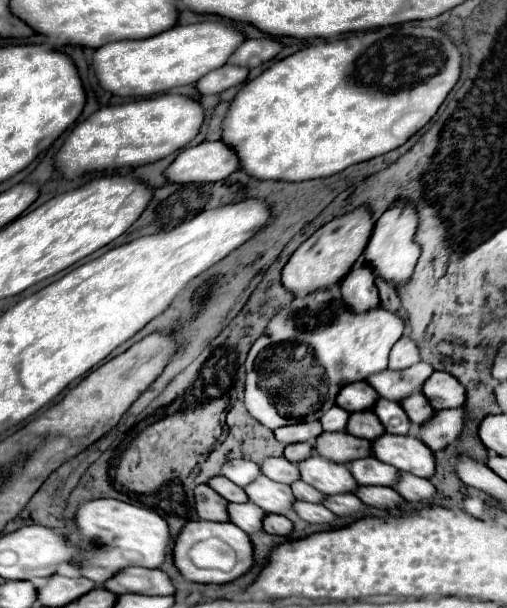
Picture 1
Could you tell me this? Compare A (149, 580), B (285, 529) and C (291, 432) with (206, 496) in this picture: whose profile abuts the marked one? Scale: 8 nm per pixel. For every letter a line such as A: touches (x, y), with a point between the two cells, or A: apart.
A: apart
B: apart
C: apart

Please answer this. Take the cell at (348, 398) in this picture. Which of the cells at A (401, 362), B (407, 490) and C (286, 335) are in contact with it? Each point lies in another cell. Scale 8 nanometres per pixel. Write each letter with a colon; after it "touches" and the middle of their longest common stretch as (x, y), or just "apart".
A: apart
B: apart
C: touches (349, 384)

